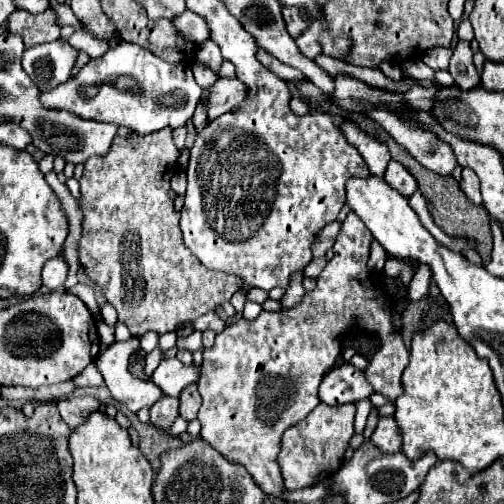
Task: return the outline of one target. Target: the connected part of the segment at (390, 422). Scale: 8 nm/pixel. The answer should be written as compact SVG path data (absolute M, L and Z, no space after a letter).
M379 418L379 424L373 432L373 436L369 438L373 442L373 446L377 444L377 448L381 452L399 452L401 450L401 440L399 440L399 432L397 432L397 424L393 418Z

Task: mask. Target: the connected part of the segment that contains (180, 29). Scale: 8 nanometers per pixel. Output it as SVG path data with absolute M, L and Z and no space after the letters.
M185 10L183 14L175 16L171 20L171 24L177 34L181 34L185 40L189 40L193 44L203 44L209 38L209 28L207 28L205 20L201 20L201 16L197 16L195 12Z

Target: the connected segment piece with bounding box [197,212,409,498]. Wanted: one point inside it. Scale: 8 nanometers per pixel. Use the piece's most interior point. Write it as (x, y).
(261, 377)

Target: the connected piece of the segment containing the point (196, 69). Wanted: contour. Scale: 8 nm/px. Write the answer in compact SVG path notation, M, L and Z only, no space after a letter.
M193 64L193 74L195 74L195 80L197 80L197 84L199 84L201 88L209 88L209 86L217 80L215 74L213 74L209 68L201 66L201 64Z

